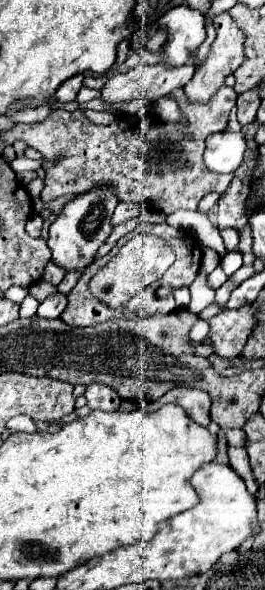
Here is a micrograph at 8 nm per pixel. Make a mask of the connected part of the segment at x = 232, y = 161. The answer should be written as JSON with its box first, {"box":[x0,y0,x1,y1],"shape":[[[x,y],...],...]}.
{"box":[204,132,248,172],"shape":[[[218,132],[208,136],[204,162],[214,172],[236,172],[248,146],[242,132]]]}

